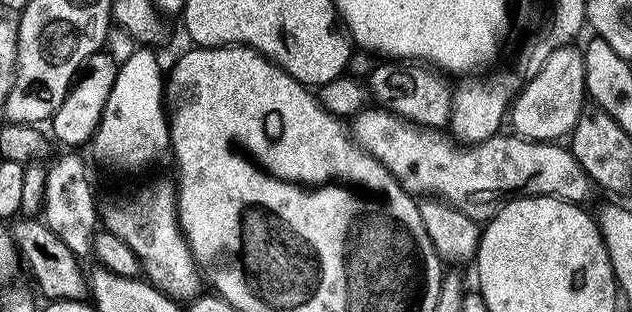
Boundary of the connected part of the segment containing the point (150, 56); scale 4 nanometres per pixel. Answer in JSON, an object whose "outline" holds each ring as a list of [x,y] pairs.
{"outline":[[[152,49],[136,50],[140,51],[117,66],[110,101],[106,101],[106,109],[90,144],[93,157],[116,171],[136,171],[139,167],[148,167],[170,147],[164,97],[165,76],[162,71],[160,75],[160,63]]]}

